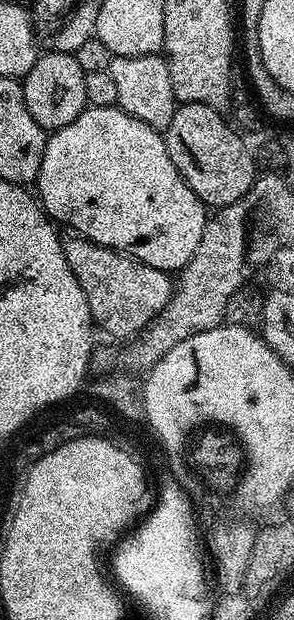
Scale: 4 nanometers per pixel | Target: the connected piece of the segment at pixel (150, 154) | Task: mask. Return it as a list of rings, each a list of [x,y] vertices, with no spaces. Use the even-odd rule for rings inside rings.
[[[88,107],[83,110],[81,116],[73,119],[73,123],[54,130],[47,138],[45,155],[41,159],[41,171],[37,178],[38,185],[37,200],[52,222],[64,221],[71,228],[68,230],[74,231],[78,236],[86,237],[88,241],[103,245],[106,249],[127,253],[131,257],[136,257],[141,263],[149,263],[149,267],[157,267],[164,271],[179,271],[189,263],[193,251],[197,251],[197,243],[201,243],[201,235],[209,220],[208,206],[204,205],[200,197],[191,190],[189,183],[177,171],[177,167],[173,167],[173,159],[169,159],[167,143],[161,136],[160,130],[149,128],[145,123],[141,123],[141,119],[133,119],[124,109],[118,107],[100,109]]]

